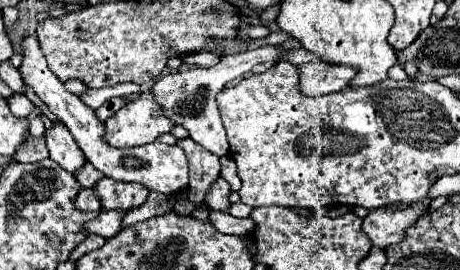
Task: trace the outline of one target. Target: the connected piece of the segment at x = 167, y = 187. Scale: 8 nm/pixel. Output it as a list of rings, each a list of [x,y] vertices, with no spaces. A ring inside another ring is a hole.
[[[35,33],[27,35],[21,41],[21,55],[23,55],[23,63],[19,67],[19,73],[21,73],[23,81],[29,87],[33,87],[33,91],[49,107],[49,111],[69,129],[69,133],[73,135],[75,143],[85,153],[87,161],[95,169],[99,169],[105,177],[111,177],[111,179],[117,179],[117,181],[127,181],[127,183],[139,183],[143,187],[147,187],[149,191],[157,191],[157,193],[163,193],[163,195],[175,195],[175,193],[179,193],[179,191],[189,187],[187,159],[185,159],[185,153],[177,145],[149,143],[149,145],[141,145],[141,147],[115,149],[115,147],[109,147],[107,143],[103,143],[101,141],[101,135],[105,131],[103,123],[95,117],[95,111],[89,109],[79,97],[75,97],[73,93],[65,91],[63,83],[51,73]]]

